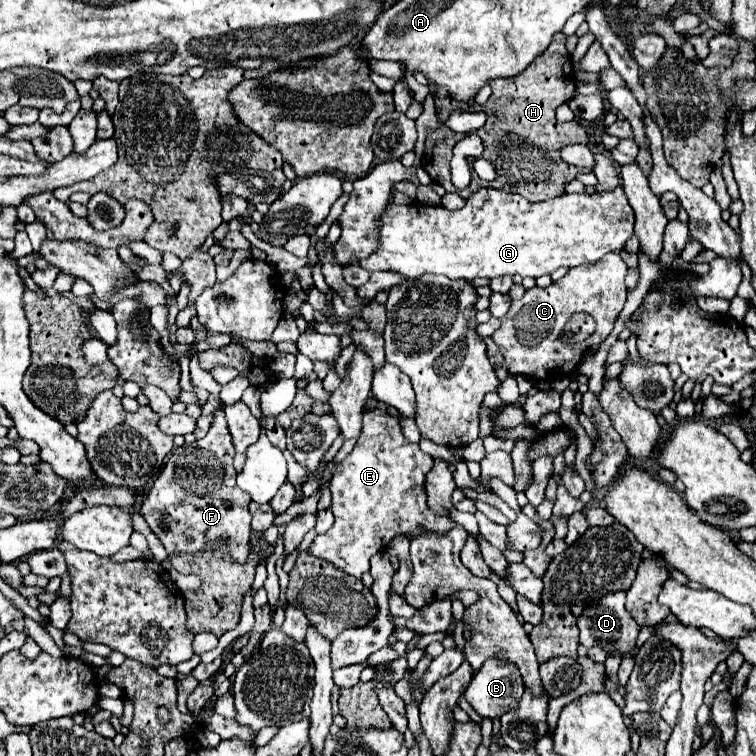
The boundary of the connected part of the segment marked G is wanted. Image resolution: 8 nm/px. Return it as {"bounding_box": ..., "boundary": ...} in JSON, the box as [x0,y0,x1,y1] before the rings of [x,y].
{"bounding_box":[358,186,634,280],"boundary":[[[622,186],[612,192],[594,194],[564,194],[544,202],[528,202],[526,198],[494,188],[482,188],[466,200],[462,210],[450,212],[444,206],[428,204],[388,204],[386,212],[380,216],[380,236],[378,248],[366,260],[358,264],[368,272],[388,270],[404,276],[404,280],[422,278],[424,274],[442,274],[450,280],[474,280],[478,276],[530,276],[538,278],[552,274],[556,268],[574,268],[582,264],[598,262],[602,256],[614,250],[622,250],[624,242],[634,234],[634,212],[626,200]]]}

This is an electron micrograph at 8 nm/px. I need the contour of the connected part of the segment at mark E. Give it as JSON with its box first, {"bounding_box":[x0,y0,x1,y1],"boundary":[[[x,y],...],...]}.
{"bounding_box":[310,410,456,578],"boundary":[[[366,410],[362,416],[362,432],[354,446],[354,450],[338,464],[334,478],[330,482],[332,490],[332,514],[334,514],[334,526],[326,534],[318,534],[314,542],[310,544],[312,556],[318,556],[322,560],[332,562],[336,568],[344,570],[350,576],[362,578],[364,572],[370,570],[370,558],[378,554],[380,550],[388,548],[390,540],[394,536],[406,536],[408,540],[418,536],[418,530],[424,528],[426,532],[434,532],[438,536],[444,536],[450,532],[450,528],[456,526],[448,516],[438,516],[432,512],[426,504],[426,474],[432,470],[434,460],[424,454],[418,444],[408,442],[400,432],[400,422],[390,416],[386,410]]]}

